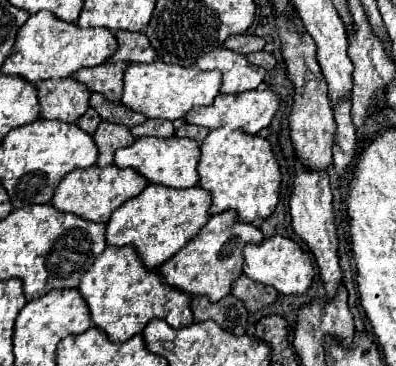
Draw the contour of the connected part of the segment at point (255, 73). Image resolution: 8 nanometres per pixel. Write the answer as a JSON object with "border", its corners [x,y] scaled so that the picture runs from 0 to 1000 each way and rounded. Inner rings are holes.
{"border":[[[563,126],[508,153],[497,164],[497,180],[503,191],[558,191],[563,197],[563,230],[558,230],[563,257],[604,257],[619,246],[639,246],[669,213],[664,186],[634,175],[624,153],[588,142],[578,131],[563,131]]]}

